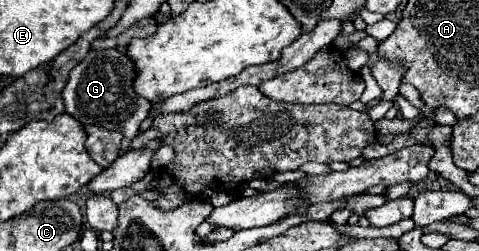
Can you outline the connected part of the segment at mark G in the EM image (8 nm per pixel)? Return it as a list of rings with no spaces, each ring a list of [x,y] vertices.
[[[112,48],[112,50],[90,50],[88,56],[78,66],[74,66],[70,72],[70,80],[68,80],[64,94],[62,94],[64,108],[70,116],[74,116],[82,124],[96,124],[96,126],[106,128],[106,130],[120,130],[124,136],[122,152],[128,152],[132,138],[140,134],[140,124],[148,116],[148,110],[150,110],[150,102],[134,92],[134,80],[136,80],[134,62],[124,52],[120,52],[116,48]]]

